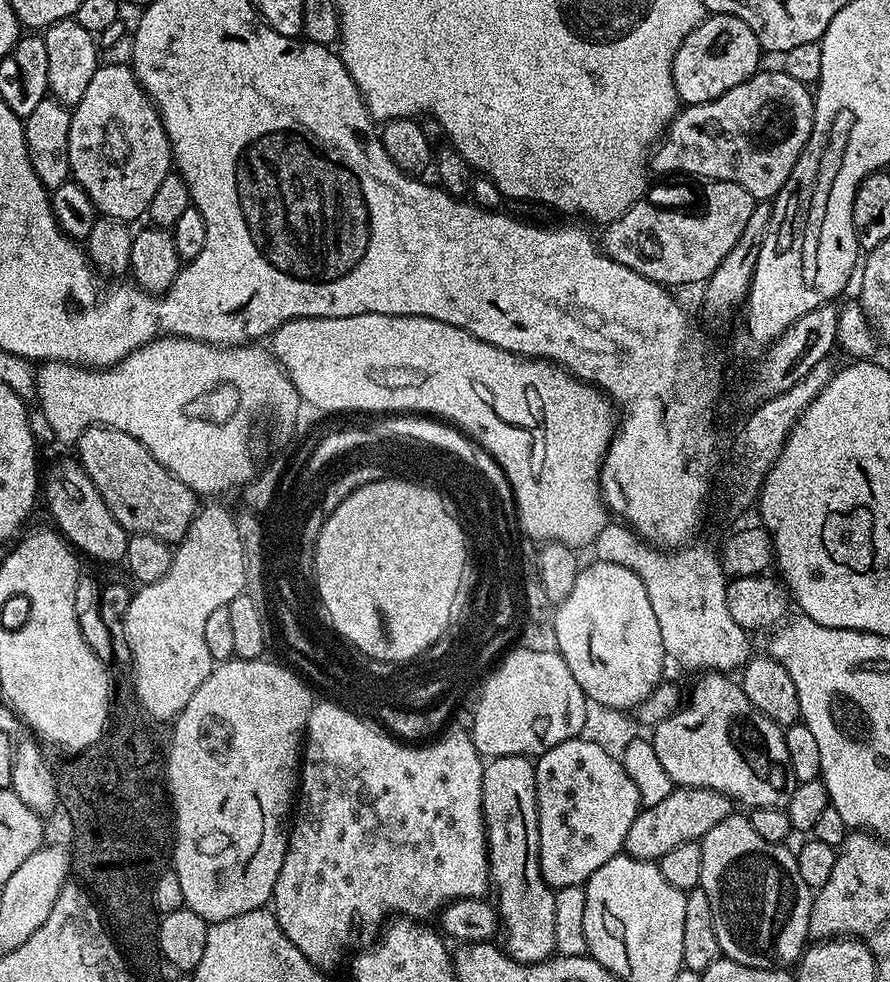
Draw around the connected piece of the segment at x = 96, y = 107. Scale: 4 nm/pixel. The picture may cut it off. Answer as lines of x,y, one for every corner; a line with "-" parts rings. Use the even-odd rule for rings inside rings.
101,63
71,113
71,179
90,194
90,202
101,217
125,222
143,217
162,178
173,171
174,161
160,112
136,81
136,73
127,63

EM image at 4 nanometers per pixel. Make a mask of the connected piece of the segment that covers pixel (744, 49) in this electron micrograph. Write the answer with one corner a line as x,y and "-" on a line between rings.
705,15
704,20
678,46
672,63
674,86
685,105
705,104
718,99
726,90
734,90
755,76
761,67
762,49
754,30
733,16

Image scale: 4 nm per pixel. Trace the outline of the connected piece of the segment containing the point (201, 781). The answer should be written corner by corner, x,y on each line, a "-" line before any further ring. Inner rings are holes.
233,658
217,663
206,678
206,682
202,682
202,686
194,690
194,698
186,702
186,706
174,720
176,729
172,732
172,749
166,752
166,791
170,797
170,811
174,817
174,843
170,849
170,864
178,874
178,883
182,885
183,907
194,910
194,914
207,920
209,925
222,922
226,918
238,918
238,914
246,914
250,910
265,907
272,899
274,882
278,882
278,870
282,870
282,858
286,858
288,849
286,825
289,823
290,813
294,808
294,797
298,792
298,773
302,767
302,741
306,736
308,715
312,713
314,703
311,690
302,682
304,680
291,667
288,668
283,668
280,664
271,664
268,658
259,660

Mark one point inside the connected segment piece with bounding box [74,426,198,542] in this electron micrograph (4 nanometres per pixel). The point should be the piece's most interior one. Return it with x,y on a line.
145,499

